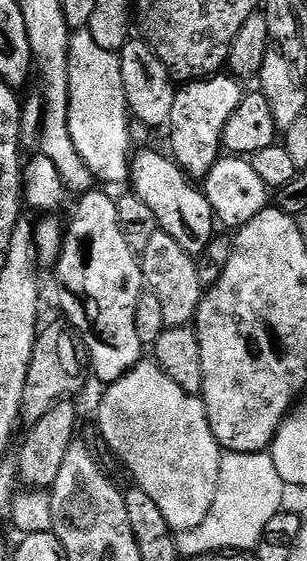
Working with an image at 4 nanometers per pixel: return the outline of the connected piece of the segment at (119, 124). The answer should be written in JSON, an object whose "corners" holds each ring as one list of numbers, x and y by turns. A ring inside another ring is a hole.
{"corners":[[76,30,71,39,71,55,75,66,71,72,71,111,69,129,83,162,103,181,119,185,133,173,131,157,132,114,123,117,126,89,119,89,119,77,124,77,123,64,116,52,97,45,91,31]]}

